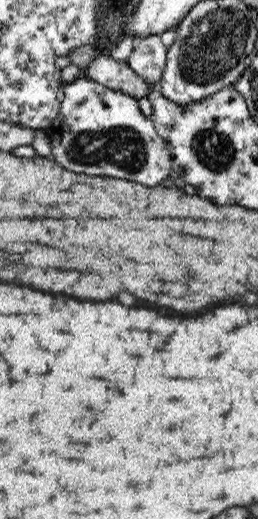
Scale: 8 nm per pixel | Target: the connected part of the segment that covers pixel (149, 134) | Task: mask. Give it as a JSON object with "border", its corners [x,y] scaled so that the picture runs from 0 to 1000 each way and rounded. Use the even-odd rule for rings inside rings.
{"border":[[[345,148],[291,150],[244,170],[225,225],[190,243],[198,303],[275,331],[438,339],[609,358],[663,335],[667,312],[597,235],[547,218],[535,191],[411,170]]]}

